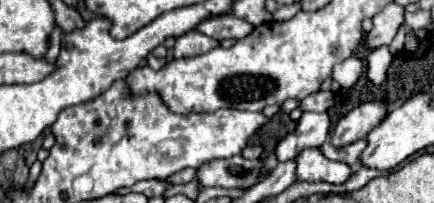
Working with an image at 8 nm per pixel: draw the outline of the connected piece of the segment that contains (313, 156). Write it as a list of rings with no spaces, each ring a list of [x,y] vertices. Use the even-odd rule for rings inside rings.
[[[306,148],[296,156],[298,180],[306,182],[328,182],[328,184],[344,184],[352,174],[354,168],[346,162],[328,160],[318,148]]]

